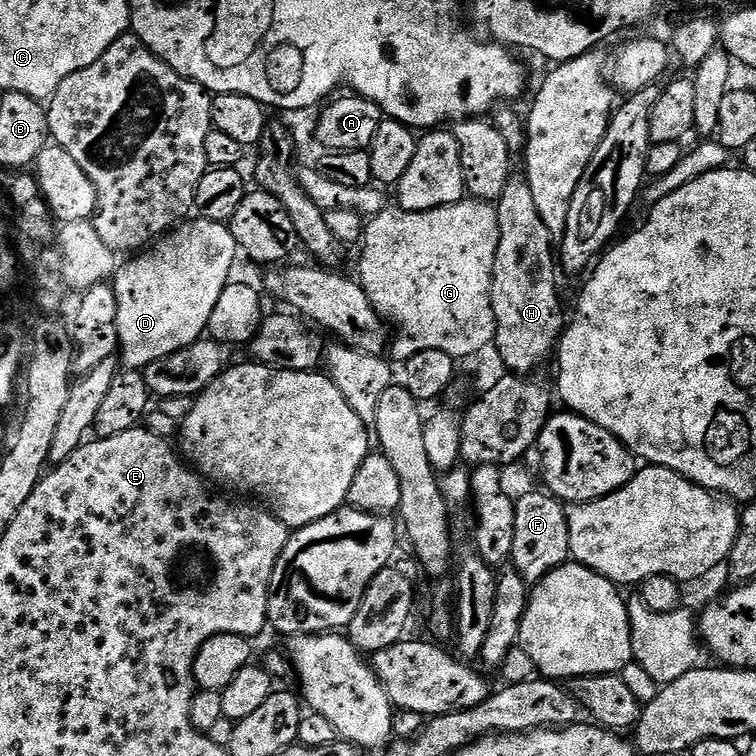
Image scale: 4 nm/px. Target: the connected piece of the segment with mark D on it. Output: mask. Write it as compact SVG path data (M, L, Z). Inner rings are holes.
M199 218L189 219L160 237L147 250L133 255L119 265L114 273L117 296L117 338L119 355L124 355L123 367L128 370L143 370L150 362L166 358L207 333L210 314L218 303L225 287L230 283L228 275L232 263L238 257L236 239L228 224L219 224Z

